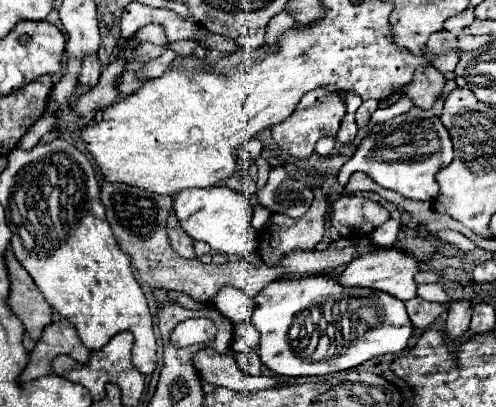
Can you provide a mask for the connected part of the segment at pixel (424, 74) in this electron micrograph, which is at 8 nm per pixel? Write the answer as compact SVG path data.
M427 64L415 70L413 80L403 88L403 94L411 96L415 106L429 110L439 100L443 86L445 86L445 76L435 66Z

